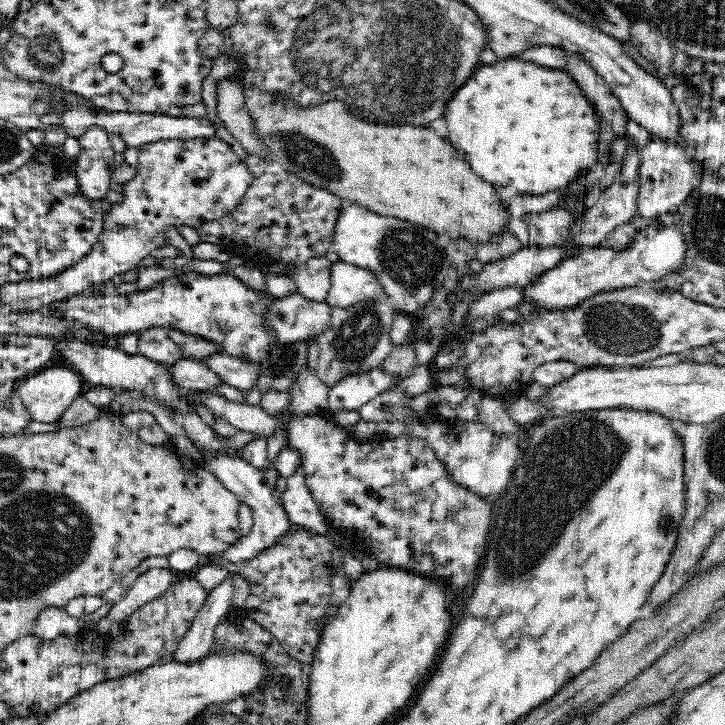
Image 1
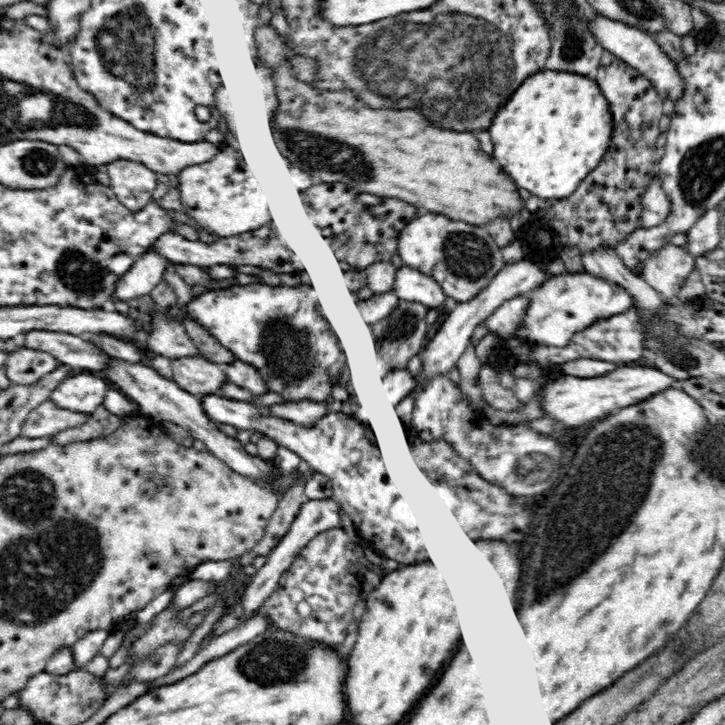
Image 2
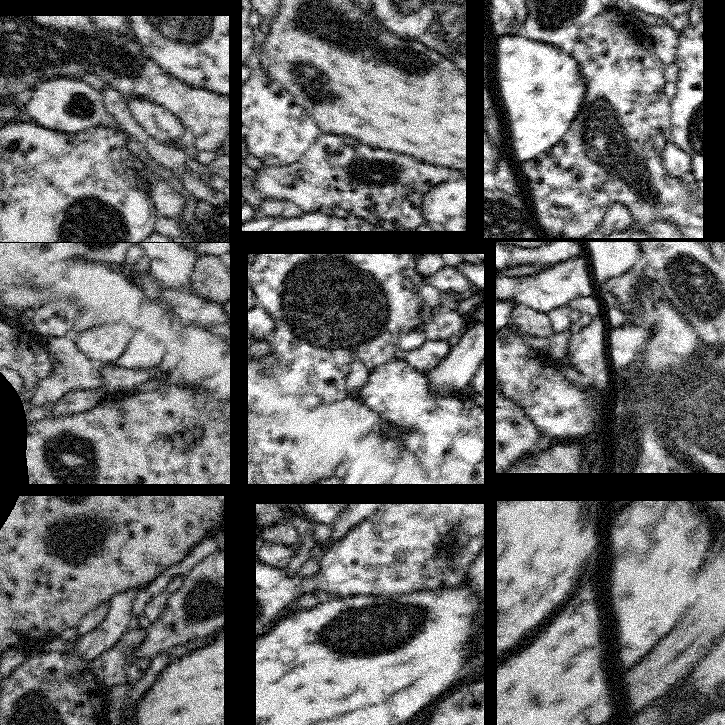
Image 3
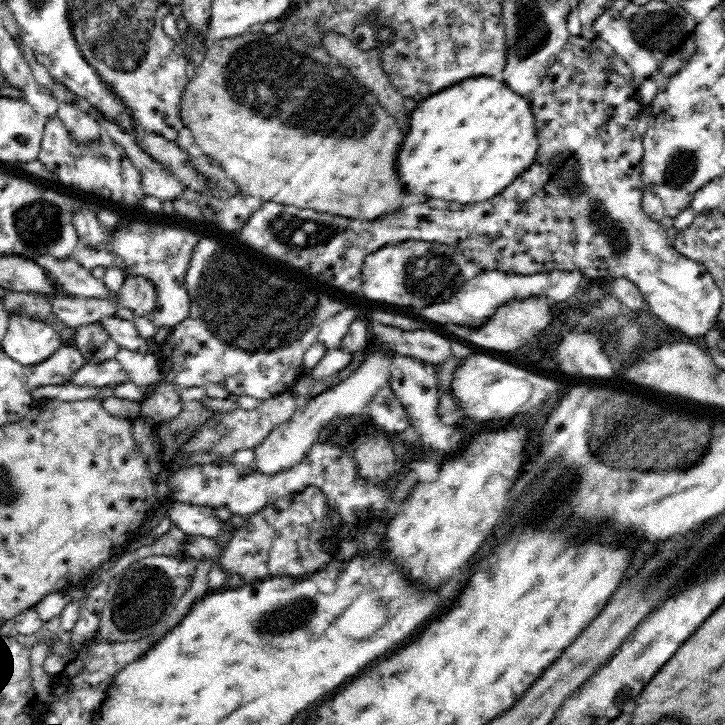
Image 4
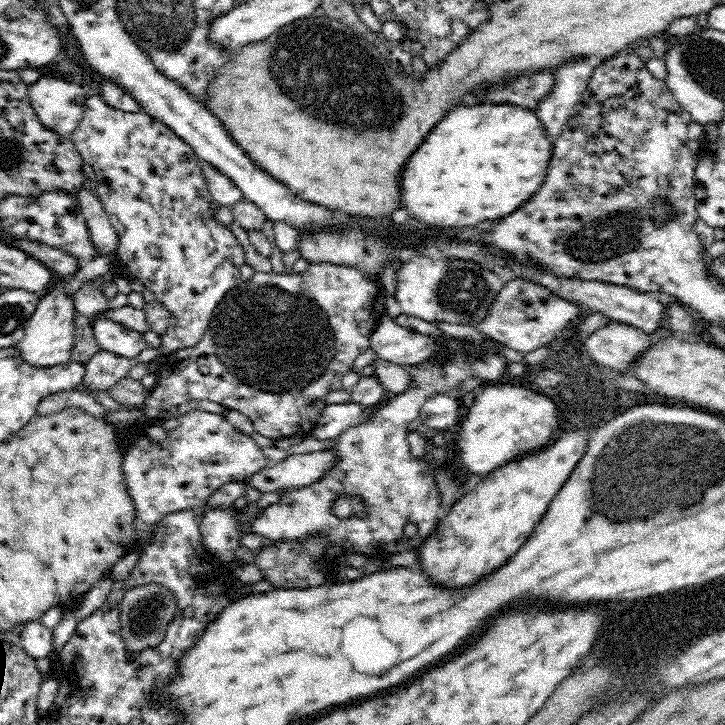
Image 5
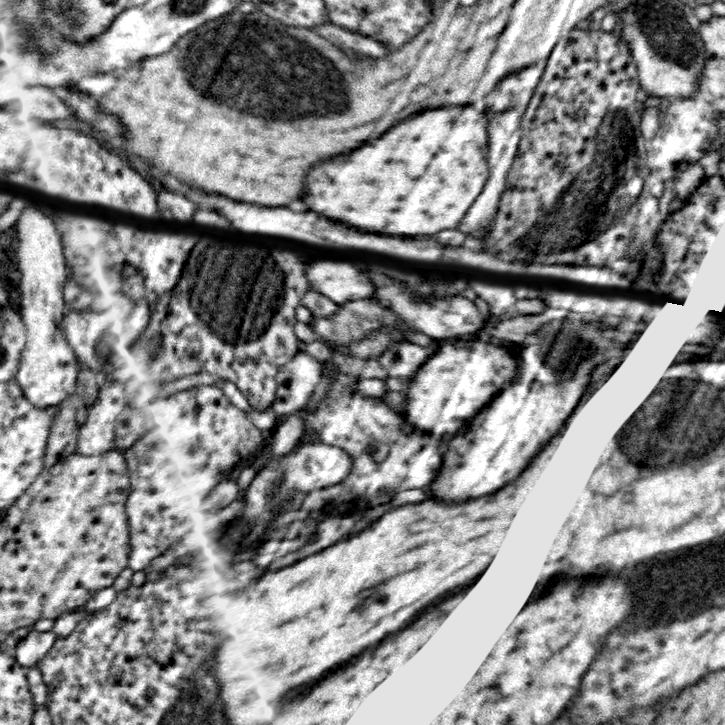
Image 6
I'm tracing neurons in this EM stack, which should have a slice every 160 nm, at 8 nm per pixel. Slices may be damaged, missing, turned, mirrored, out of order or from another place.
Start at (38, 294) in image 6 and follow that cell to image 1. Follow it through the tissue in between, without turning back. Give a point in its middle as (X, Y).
(48, 397)

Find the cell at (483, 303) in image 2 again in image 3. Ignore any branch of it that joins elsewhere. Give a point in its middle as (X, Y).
(457, 371)

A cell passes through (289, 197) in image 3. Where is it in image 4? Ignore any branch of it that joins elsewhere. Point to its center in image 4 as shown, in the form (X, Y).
(579, 208)

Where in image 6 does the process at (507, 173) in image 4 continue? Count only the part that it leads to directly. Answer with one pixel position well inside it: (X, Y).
(416, 181)

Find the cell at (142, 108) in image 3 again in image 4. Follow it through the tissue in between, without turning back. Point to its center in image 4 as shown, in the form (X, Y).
(76, 120)

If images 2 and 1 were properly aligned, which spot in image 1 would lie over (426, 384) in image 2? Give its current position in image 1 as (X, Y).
(384, 385)

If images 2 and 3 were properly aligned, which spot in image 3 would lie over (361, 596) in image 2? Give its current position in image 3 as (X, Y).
(453, 564)

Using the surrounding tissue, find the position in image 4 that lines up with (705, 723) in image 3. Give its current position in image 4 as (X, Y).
(638, 717)

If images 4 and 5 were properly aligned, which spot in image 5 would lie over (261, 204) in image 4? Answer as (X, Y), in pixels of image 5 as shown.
(299, 204)

